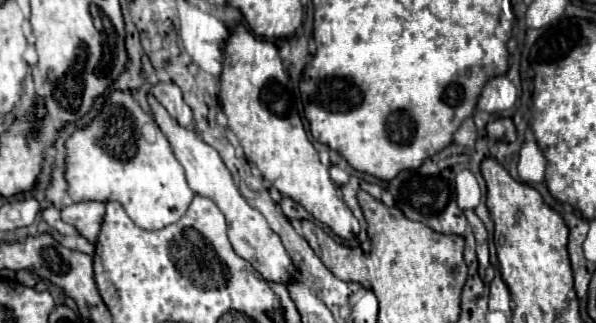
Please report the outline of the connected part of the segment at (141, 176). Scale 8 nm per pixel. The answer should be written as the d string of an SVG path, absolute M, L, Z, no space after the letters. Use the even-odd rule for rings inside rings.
M113 90L105 96L101 112L81 130L75 130L71 138L65 142L65 180L67 194L73 202L97 200L97 202L119 202L127 216L135 222L135 226L143 230L161 230L173 222L177 222L189 208L195 192L189 188L185 180L185 170L173 156L171 144L165 140L161 130L155 126L153 118L141 110L141 106L133 100L131 92ZM151 126L151 140L145 136L145 128Z

